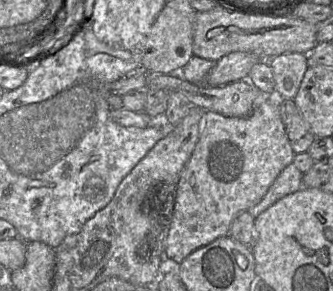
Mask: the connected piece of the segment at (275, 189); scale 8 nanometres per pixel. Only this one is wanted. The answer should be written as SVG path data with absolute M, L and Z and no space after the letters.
M293 162L290 163L276 177L264 197L248 210L249 213L256 218L282 197L301 189L303 174Z

